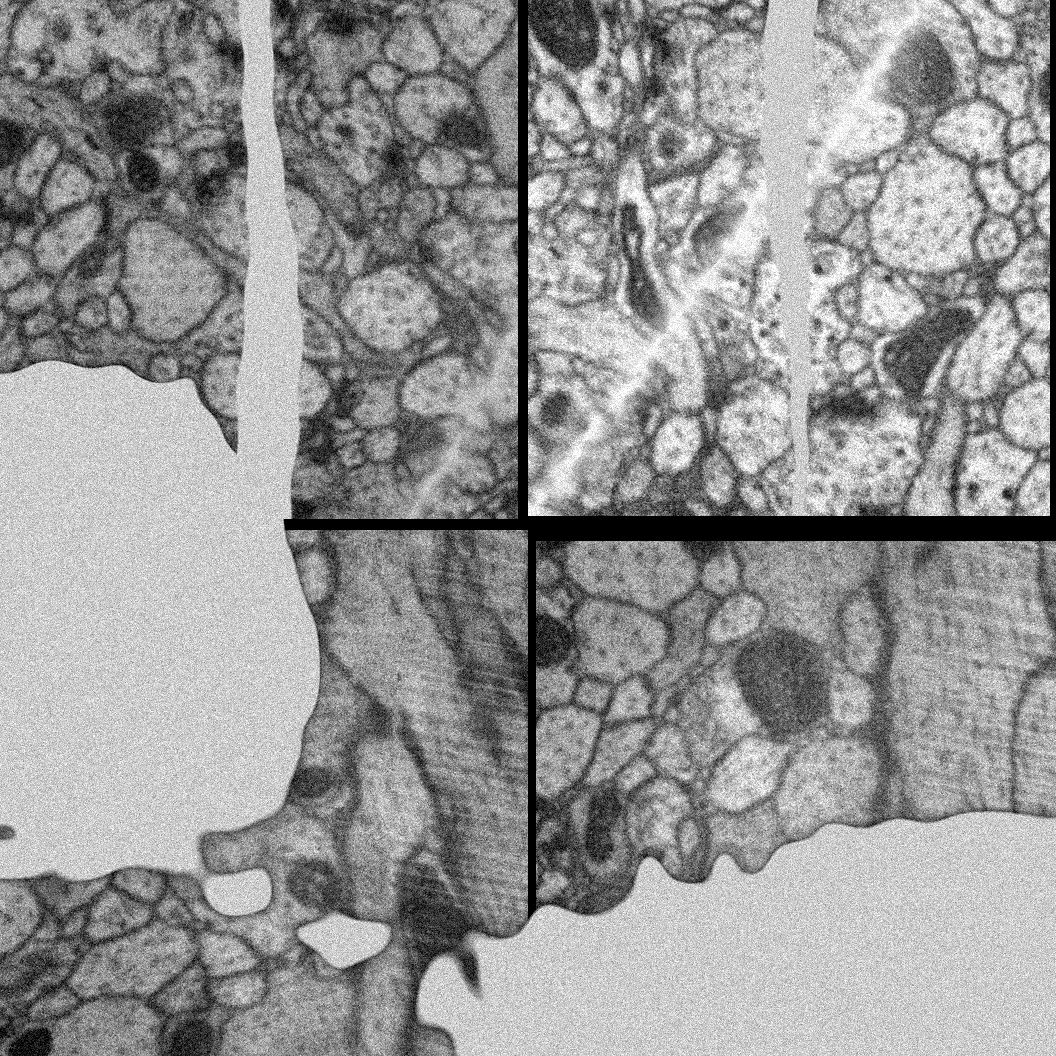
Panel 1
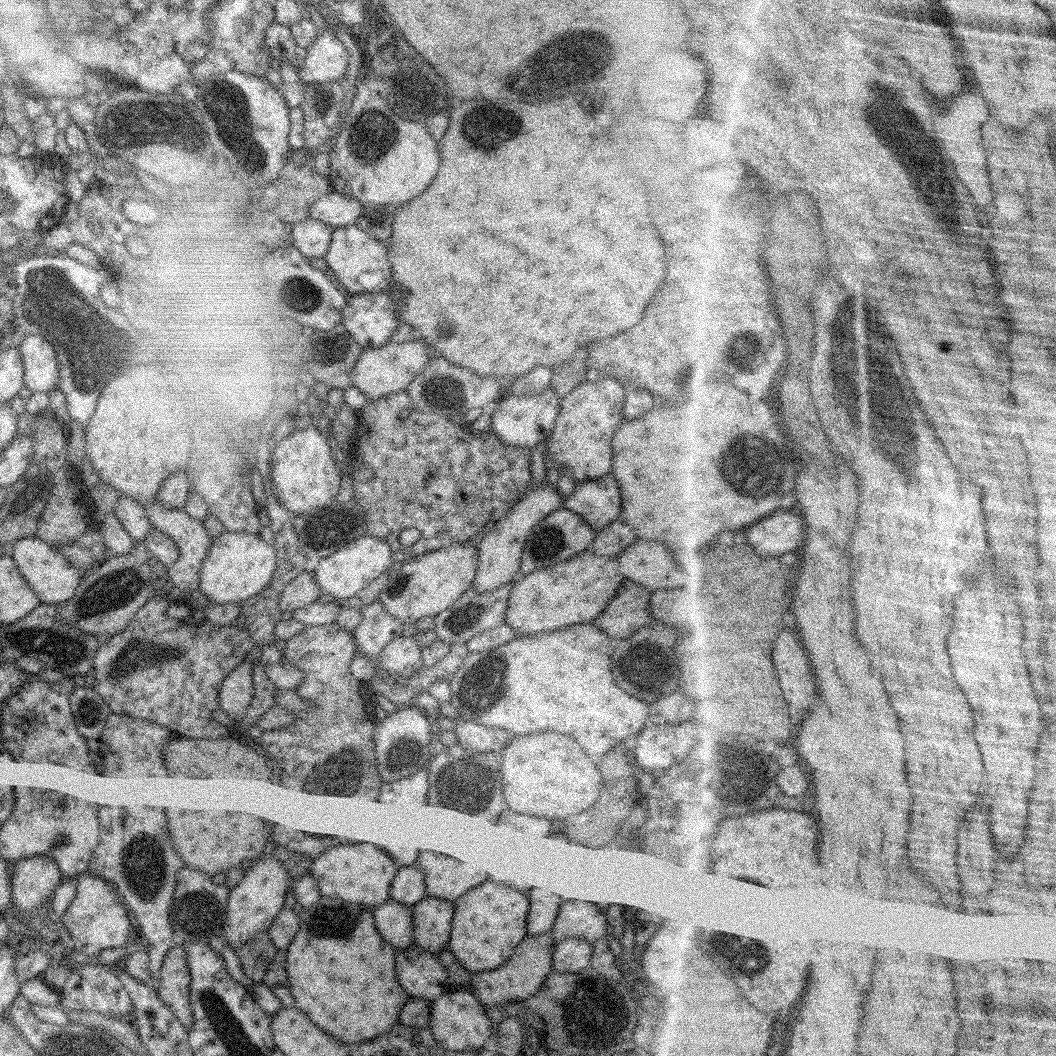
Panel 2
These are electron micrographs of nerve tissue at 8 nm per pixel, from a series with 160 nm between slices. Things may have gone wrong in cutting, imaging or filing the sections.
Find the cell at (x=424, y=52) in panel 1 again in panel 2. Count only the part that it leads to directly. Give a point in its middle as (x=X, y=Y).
(x=337, y=211)

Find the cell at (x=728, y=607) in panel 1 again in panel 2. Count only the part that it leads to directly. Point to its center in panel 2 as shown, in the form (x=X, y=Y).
(x=661, y=746)

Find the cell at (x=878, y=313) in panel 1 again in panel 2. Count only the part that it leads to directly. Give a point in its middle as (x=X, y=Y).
(x=303, y=1043)

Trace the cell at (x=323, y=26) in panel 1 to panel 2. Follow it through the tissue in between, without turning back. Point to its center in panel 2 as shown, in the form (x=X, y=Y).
(x=265, y=224)

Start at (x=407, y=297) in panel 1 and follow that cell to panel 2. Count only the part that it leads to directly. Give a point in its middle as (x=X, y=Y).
(x=305, y=477)

